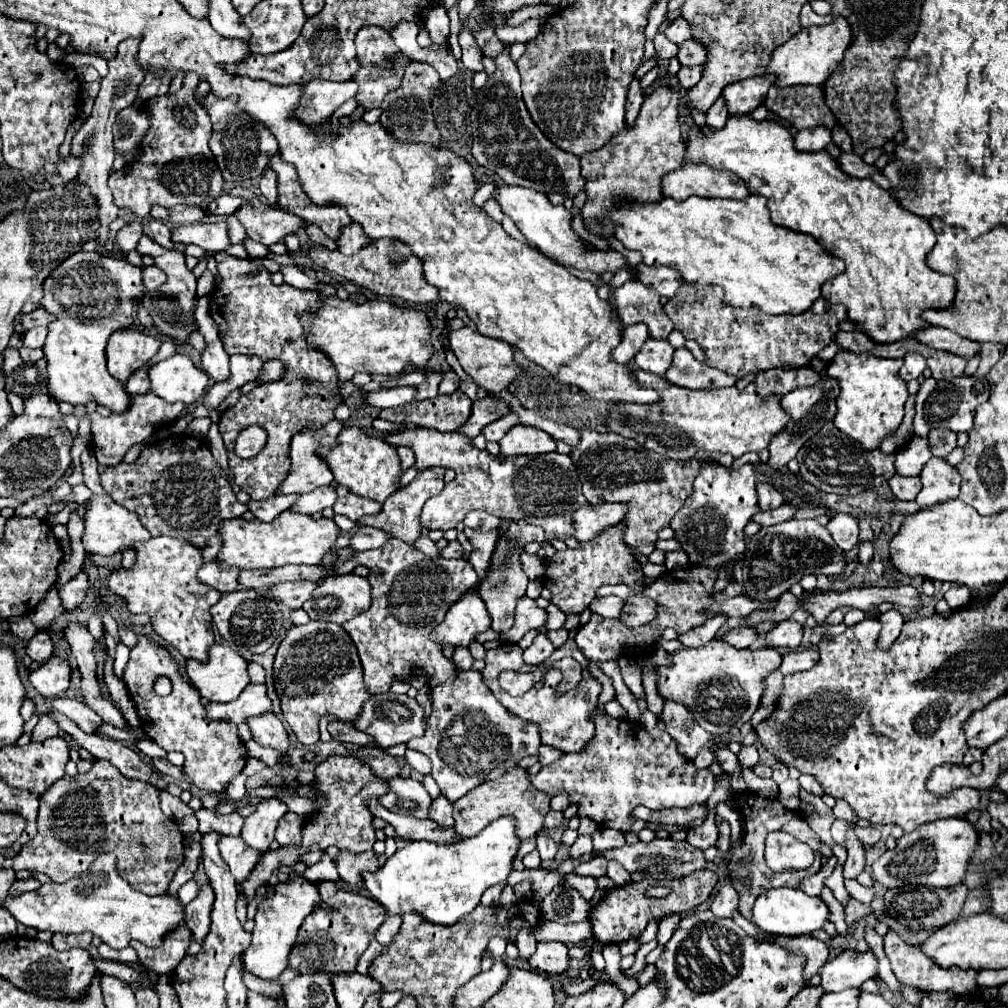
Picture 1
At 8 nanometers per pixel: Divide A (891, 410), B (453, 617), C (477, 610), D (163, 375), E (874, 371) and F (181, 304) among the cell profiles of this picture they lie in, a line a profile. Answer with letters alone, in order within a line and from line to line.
A E
B C
D
F

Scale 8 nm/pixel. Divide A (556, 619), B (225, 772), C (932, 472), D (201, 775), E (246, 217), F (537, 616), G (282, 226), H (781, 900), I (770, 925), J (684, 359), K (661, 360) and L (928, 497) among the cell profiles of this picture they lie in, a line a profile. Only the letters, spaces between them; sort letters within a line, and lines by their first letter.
A
B D
C L
E G
F
H I
J
K

